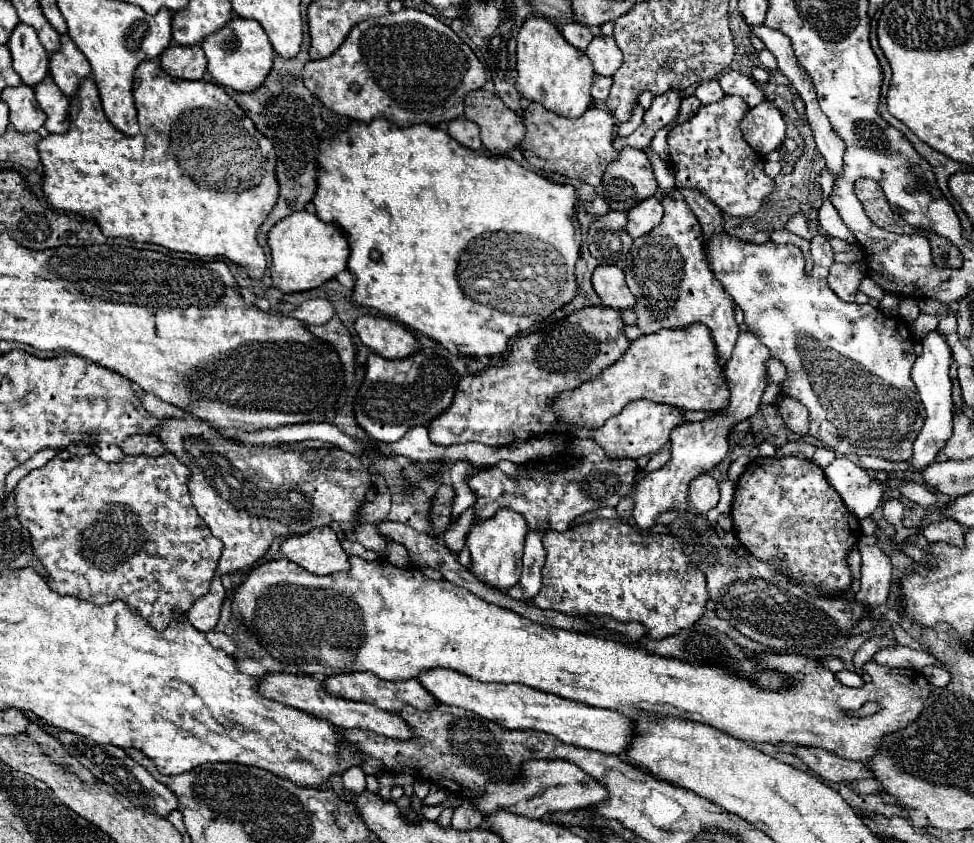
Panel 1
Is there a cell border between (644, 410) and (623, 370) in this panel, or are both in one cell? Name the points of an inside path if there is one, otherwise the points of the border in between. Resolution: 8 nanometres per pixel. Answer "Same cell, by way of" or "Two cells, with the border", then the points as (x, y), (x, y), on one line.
Two cells, with the border (593, 429), (602, 427), (608, 419), (619, 415), (628, 403), (637, 400), (674, 405), (674, 407), (678, 407), (679, 410), (685, 412)

